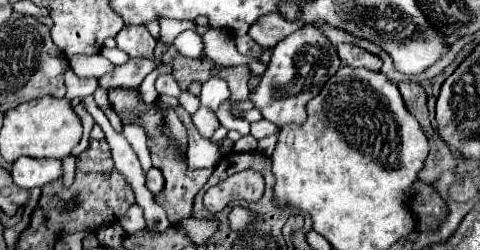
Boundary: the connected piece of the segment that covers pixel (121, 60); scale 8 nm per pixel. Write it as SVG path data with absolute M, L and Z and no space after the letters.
M104 48L102 50L102 56L106 56L112 64L116 64L116 66L122 66L122 64L126 64L128 60L130 60L130 56L124 56L124 52L120 52L118 48L114 48L114 50L108 50L108 48Z

